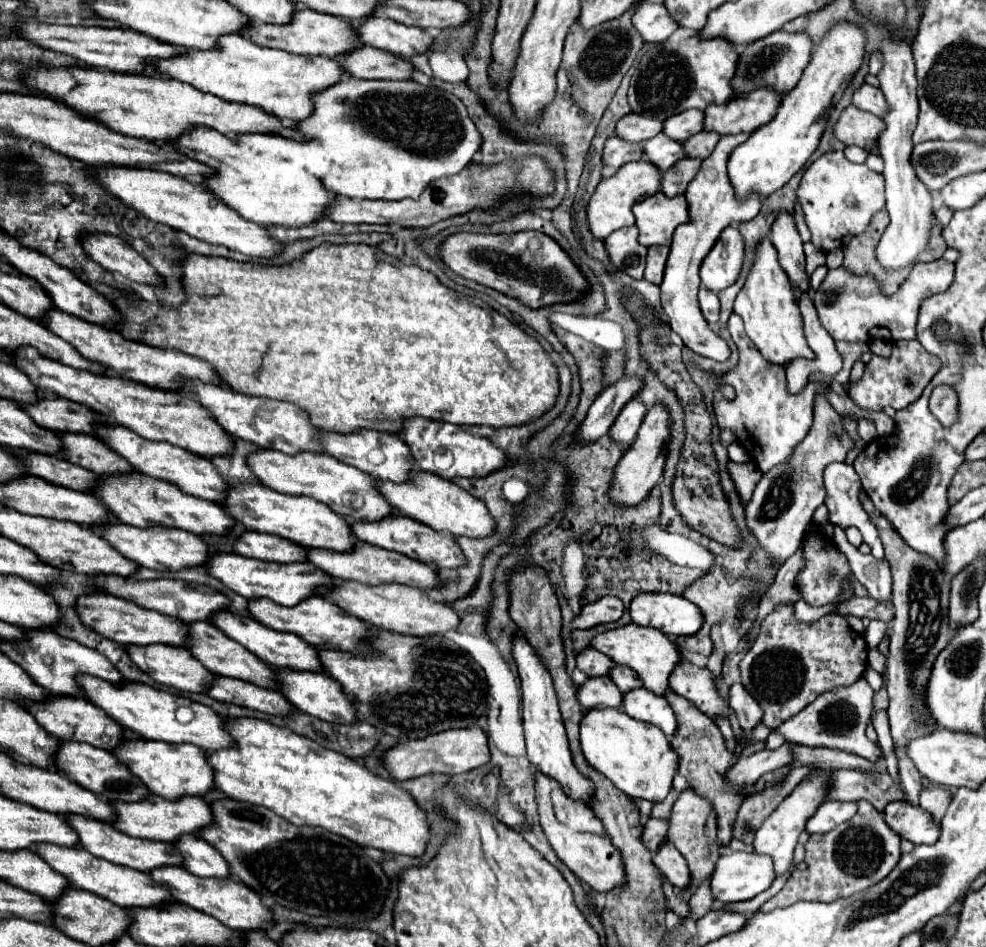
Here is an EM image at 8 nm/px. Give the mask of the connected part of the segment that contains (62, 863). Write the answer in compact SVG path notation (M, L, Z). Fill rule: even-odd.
M37 843L35 851L39 853L41 859L45 859L45 863L53 871L63 875L73 887L89 891L93 895L101 895L103 899L113 901L121 907L151 907L151 905L161 905L171 901L171 895L165 891L165 887L157 885L147 873L99 859L89 851L85 851L83 847L57 847L53 843Z

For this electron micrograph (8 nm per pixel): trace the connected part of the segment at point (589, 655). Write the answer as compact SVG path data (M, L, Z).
M591 647L577 653L575 663L577 663L577 669L583 671L587 677L591 677L591 675L607 675L609 667L615 665L607 655L601 655L601 651L595 651Z

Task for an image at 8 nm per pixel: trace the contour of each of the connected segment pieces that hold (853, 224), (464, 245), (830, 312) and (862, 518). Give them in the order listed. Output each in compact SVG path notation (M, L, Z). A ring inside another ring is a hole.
M829 151L813 161L805 171L799 185L797 199L803 207L811 243L817 249L841 249L849 243L851 235L867 231L875 213L885 209L883 175L871 171L865 163L855 165L845 159L843 151Z
M469 231L453 233L439 245L437 257L457 275L517 297L533 309L575 301L587 289L583 275L573 265L569 255L551 237L539 231L513 235L485 235Z
M945 259L915 263L911 275L899 287L895 295L881 295L877 281L871 275L855 277L849 275L843 267L829 269L821 287L813 295L813 303L817 307L819 319L823 327L829 331L833 339L845 341L871 341L871 339L915 339L915 323L921 299L929 293L937 293L939 289L949 287L953 279L953 263Z
M831 463L823 471L823 479L827 489L825 505L829 509L829 521L843 529L849 525L855 525L861 531L863 541L871 547L871 553L881 559L883 545L877 529L873 527L873 523L869 521L869 515L863 511L859 503L861 481L855 475L853 467L849 467L847 463Z

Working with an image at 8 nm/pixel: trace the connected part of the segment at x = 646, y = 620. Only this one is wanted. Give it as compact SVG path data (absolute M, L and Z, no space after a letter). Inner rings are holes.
M641 593L629 605L633 623L655 627L665 635L689 635L701 627L701 611L681 595Z

